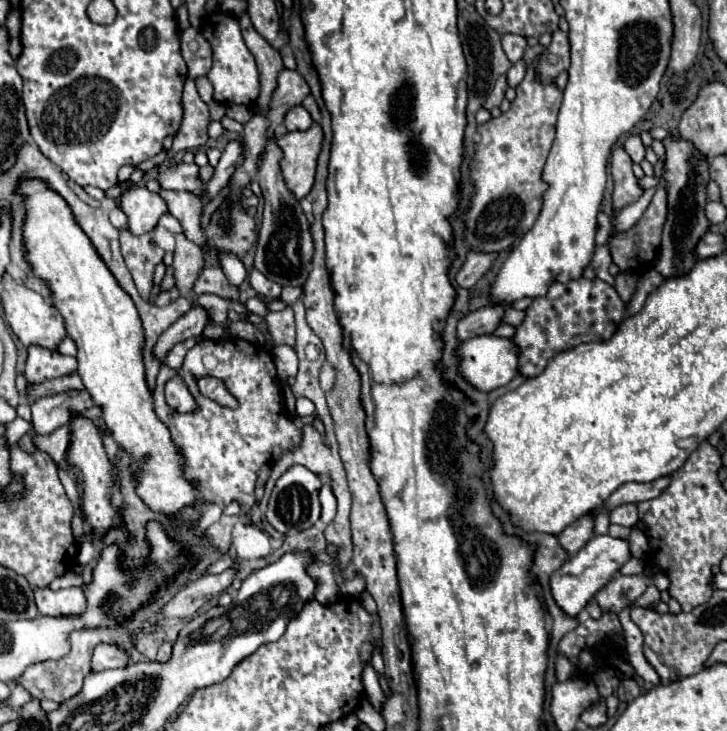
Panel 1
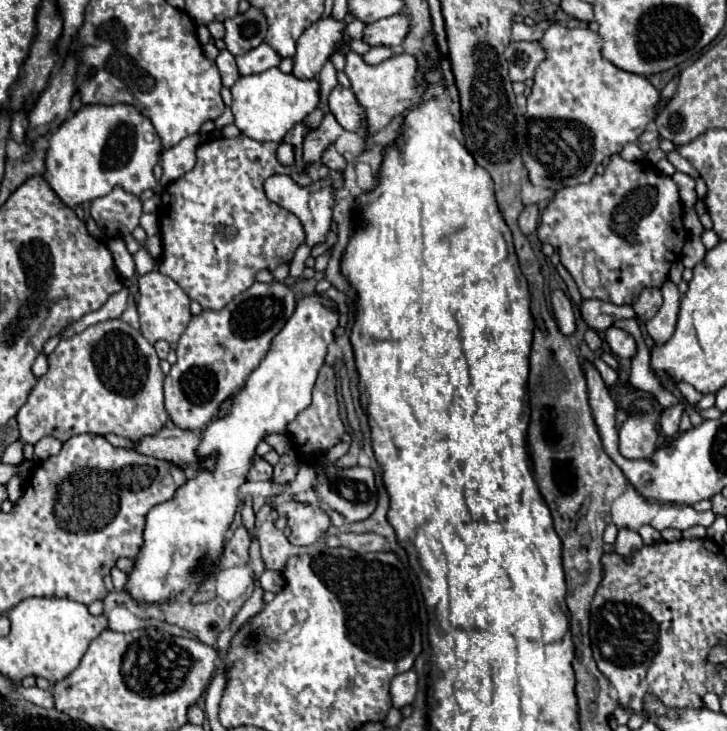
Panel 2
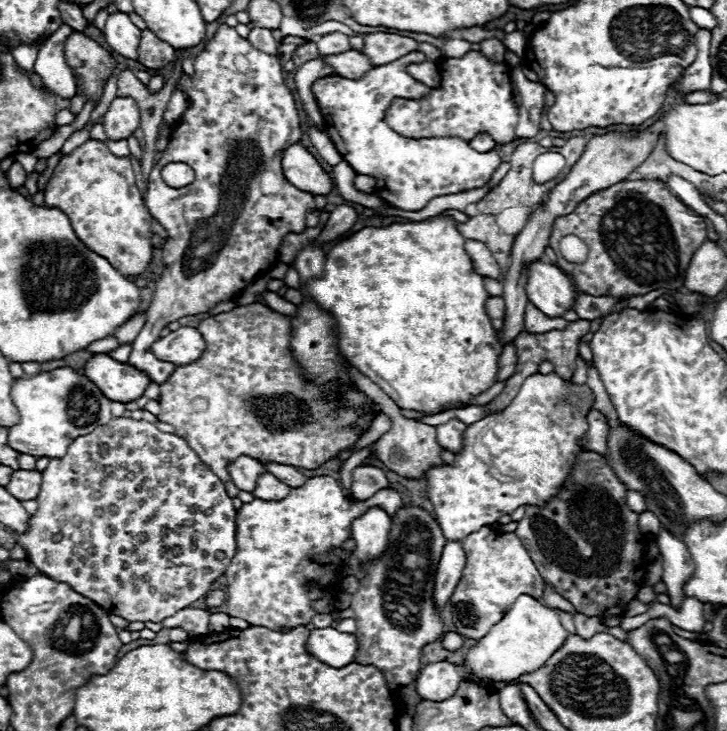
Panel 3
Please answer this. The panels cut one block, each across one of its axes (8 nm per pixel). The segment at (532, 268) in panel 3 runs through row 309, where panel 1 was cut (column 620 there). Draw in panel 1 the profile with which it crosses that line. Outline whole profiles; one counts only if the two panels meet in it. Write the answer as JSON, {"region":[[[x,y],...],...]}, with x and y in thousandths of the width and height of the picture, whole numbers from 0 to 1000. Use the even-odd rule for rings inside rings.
{"region":[[[839,731],[831,733],[814,733],[809,739],[809,744],[790,761],[781,763],[776,769],[776,774],[770,774],[759,791],[757,791],[757,802],[759,802],[759,815],[765,821],[765,826],[781,840],[781,843],[795,843],[798,834],[809,826],[809,821],[828,807],[847,782],[853,782],[853,777],[869,763],[867,758],[867,744],[858,736],[842,736]]]}

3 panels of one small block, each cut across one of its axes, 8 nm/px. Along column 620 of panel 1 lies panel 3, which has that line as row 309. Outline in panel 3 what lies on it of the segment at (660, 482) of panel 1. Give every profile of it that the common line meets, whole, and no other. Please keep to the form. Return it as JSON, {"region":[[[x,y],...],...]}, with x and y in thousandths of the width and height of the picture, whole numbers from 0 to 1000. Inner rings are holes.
{"region":[[[674,405],[669,410],[669,427],[674,432],[674,440],[680,446],[680,451],[688,451],[691,449],[691,440],[693,440],[693,410],[691,405]]]}

